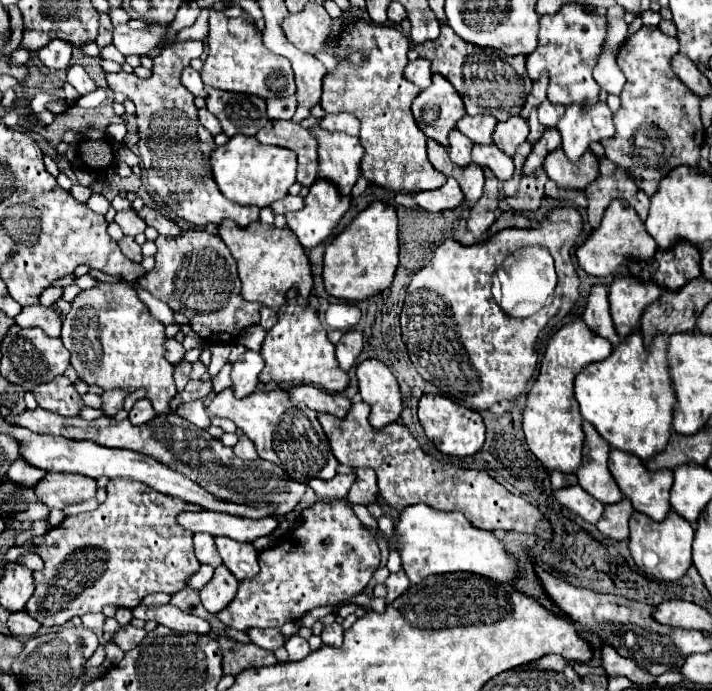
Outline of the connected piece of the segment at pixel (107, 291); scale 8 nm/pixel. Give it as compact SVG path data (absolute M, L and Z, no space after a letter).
M122 281L112 283L100 283L96 289L82 291L74 301L70 313L64 315L62 323L62 343L70 351L70 365L76 369L78 377L86 385L98 385L104 391L108 389L122 389L126 393L134 393L143 388L146 397L150 399L152 407L158 413L168 413L168 403L176 395L176 385L172 379L174 365L164 359L164 325L152 317L152 313L146 309L146 305L138 299L136 291Z

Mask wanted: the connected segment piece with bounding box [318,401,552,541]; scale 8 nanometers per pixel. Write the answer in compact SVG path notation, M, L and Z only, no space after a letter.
M358 401L348 411L344 421L322 413L318 417L326 437L330 439L330 447L338 463L348 467L372 467L378 477L380 497L396 511L404 511L410 505L426 503L438 511L460 511L472 521L472 525L488 531L518 531L538 535L544 541L552 539L552 525L544 517L544 513L528 503L526 499L512 495L498 481L494 481L488 473L476 469L454 467L452 463L444 463L424 453L416 441L416 437L402 423L392 423L384 429L372 429L368 423L370 409L364 401Z

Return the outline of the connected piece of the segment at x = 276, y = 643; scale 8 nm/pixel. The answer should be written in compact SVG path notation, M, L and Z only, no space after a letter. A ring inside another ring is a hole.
M274 627L274 629L250 629L248 637L252 639L252 643L256 643L258 647L264 647L268 651L274 651L274 649L284 645L284 637L282 637L278 627Z

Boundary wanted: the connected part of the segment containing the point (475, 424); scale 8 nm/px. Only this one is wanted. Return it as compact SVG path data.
M422 395L420 399L420 407L418 407L418 419L428 435L428 439L432 439L432 443L436 445L438 451L442 451L444 455L454 455L454 457L468 457L474 455L476 451L482 449L484 445L484 421L480 417L480 413L468 409L466 405L448 399L444 395Z

